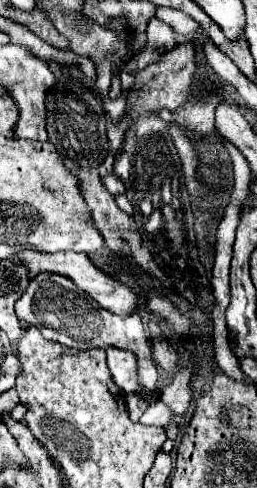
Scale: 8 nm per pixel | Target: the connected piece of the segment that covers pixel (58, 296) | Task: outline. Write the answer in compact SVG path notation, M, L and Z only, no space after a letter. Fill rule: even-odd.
M54 273L36 275L30 281L24 295L16 301L16 315L18 319L38 327L44 339L58 341L62 345L70 345L70 331L72 331L72 335L78 333L84 337L84 341L96 343L102 349L108 345L114 345L118 349L132 351L138 359L138 383L146 387L148 391L154 389L158 373L152 361L152 351L148 347L148 333L142 323L142 317L138 315L120 317L108 309L98 307L98 303L94 303L94 299L90 299L84 291L78 291L78 287L70 283L70 279L62 279L60 275L54 275Z

